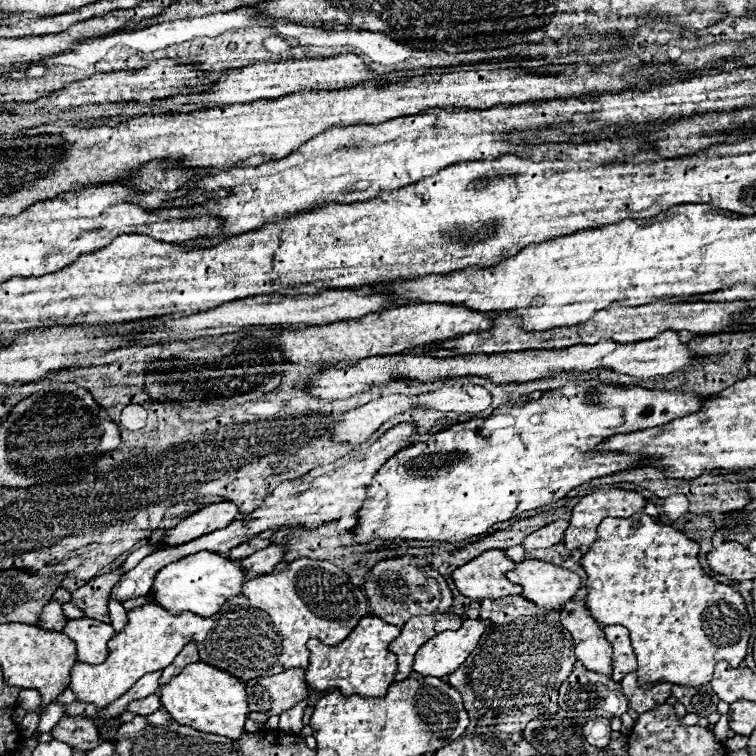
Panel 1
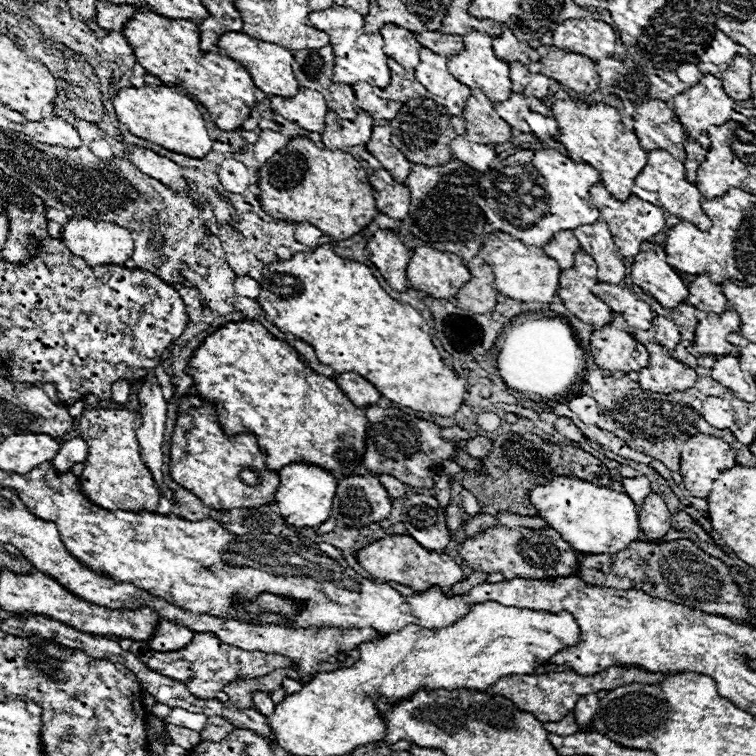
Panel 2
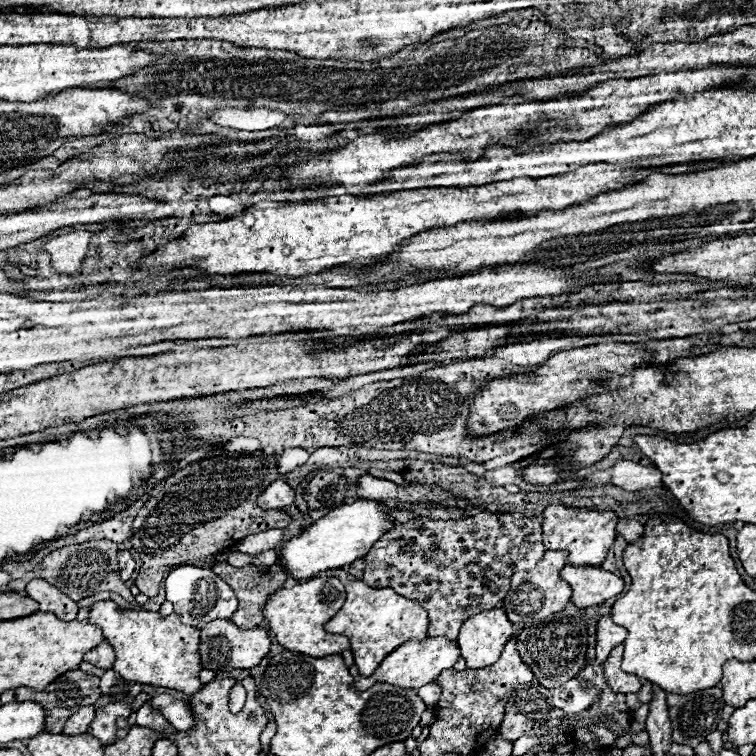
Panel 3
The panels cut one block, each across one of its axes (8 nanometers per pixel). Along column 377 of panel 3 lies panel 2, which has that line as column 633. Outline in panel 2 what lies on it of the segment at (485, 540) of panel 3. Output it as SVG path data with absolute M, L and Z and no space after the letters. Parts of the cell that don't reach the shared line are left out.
M638 540L618 554L584 554L584 558L578 558L578 564L578 576L594 586L642 588L642 592L650 592L650 596L662 596L664 600L698 608L706 614L718 614L734 622L744 622L750 616L744 608L742 592L730 576L730 570L718 558L712 558L690 540L662 544Z

